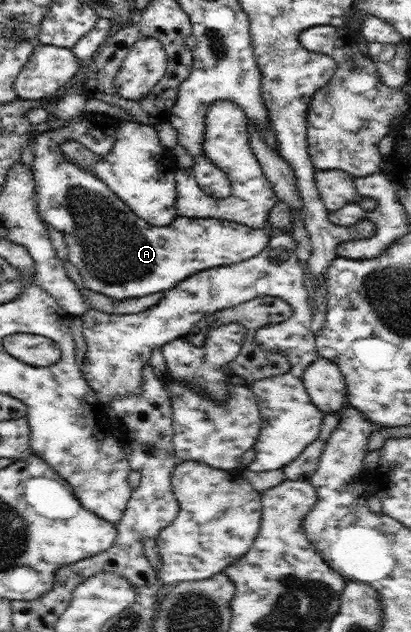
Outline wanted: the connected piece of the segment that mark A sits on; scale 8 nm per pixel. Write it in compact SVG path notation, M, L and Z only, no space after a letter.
M84 114L69 120L67 126L37 132L33 136L34 161L31 171L36 187L36 207L41 218L64 235L69 250L69 261L79 270L86 288L113 300L140 298L170 290L180 281L201 270L250 259L266 247L270 239L266 231L253 229L228 219L188 218L176 215L176 218L166 226L154 226L152 223L145 222L143 218L132 212L92 169L87 168L86 162L81 162L80 165L74 163L68 159L66 151L61 147L63 143L76 140L82 144L85 153L104 156L112 150L121 123L122 121L114 116Z

